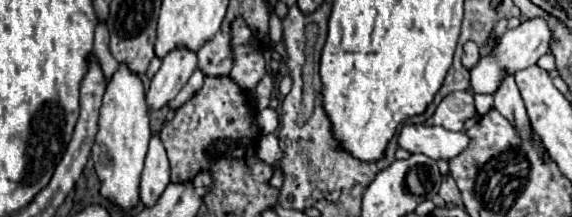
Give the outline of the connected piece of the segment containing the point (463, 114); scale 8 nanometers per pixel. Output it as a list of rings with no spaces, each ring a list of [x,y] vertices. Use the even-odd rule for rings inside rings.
[[[470,91],[449,93],[435,109],[435,113],[425,121],[425,125],[439,125],[447,131],[463,131],[465,119],[477,115]]]

